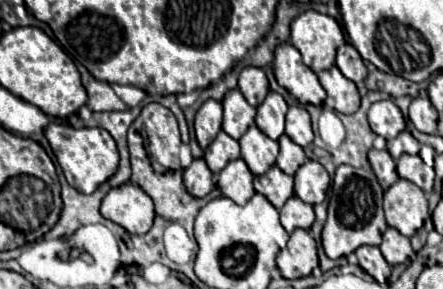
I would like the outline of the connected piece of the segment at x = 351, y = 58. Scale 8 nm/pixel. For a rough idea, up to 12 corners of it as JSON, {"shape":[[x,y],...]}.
{"shape":[[352,44],[340,46],[336,66],[364,94],[368,74]]}

